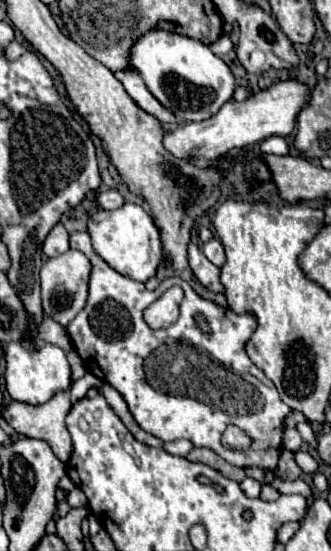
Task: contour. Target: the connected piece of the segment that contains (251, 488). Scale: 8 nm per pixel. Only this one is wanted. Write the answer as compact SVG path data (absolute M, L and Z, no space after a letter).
M246 477L242 483L240 483L240 489L248 495L248 497L258 497L260 495L260 483L256 481L256 479L252 479L252 477Z

